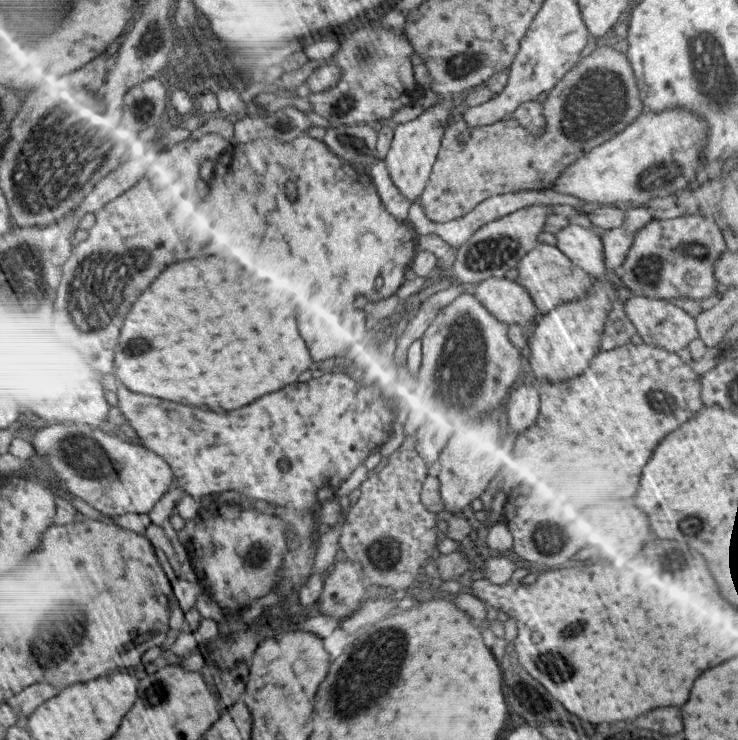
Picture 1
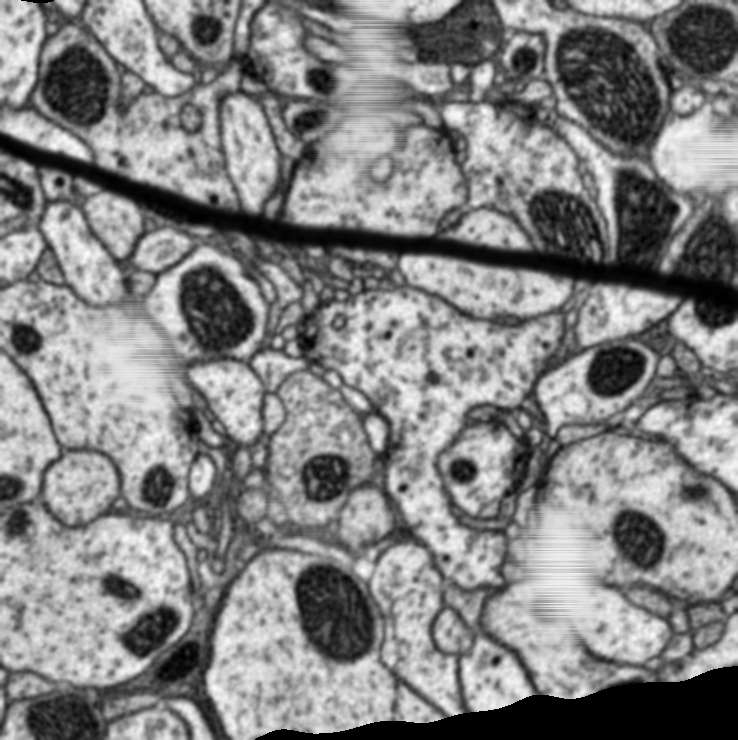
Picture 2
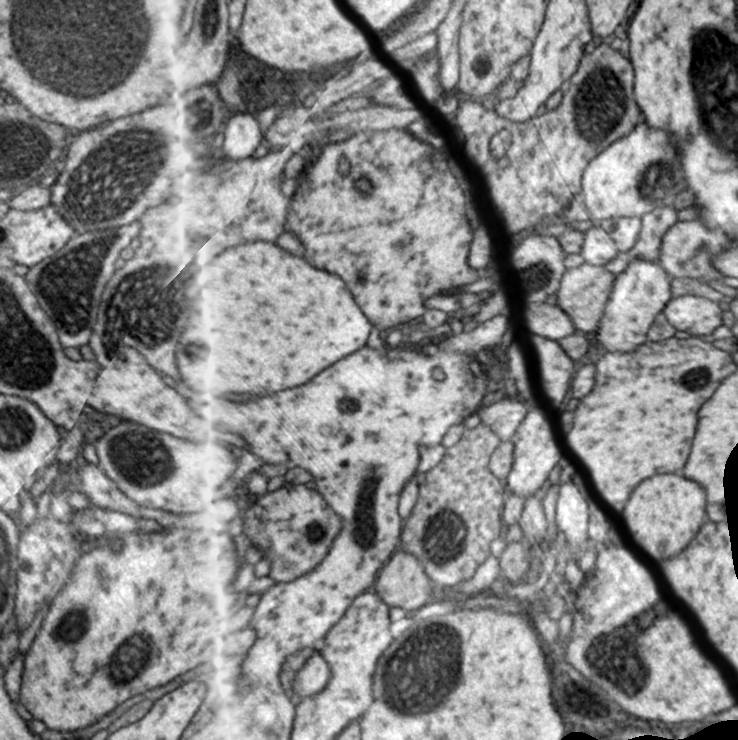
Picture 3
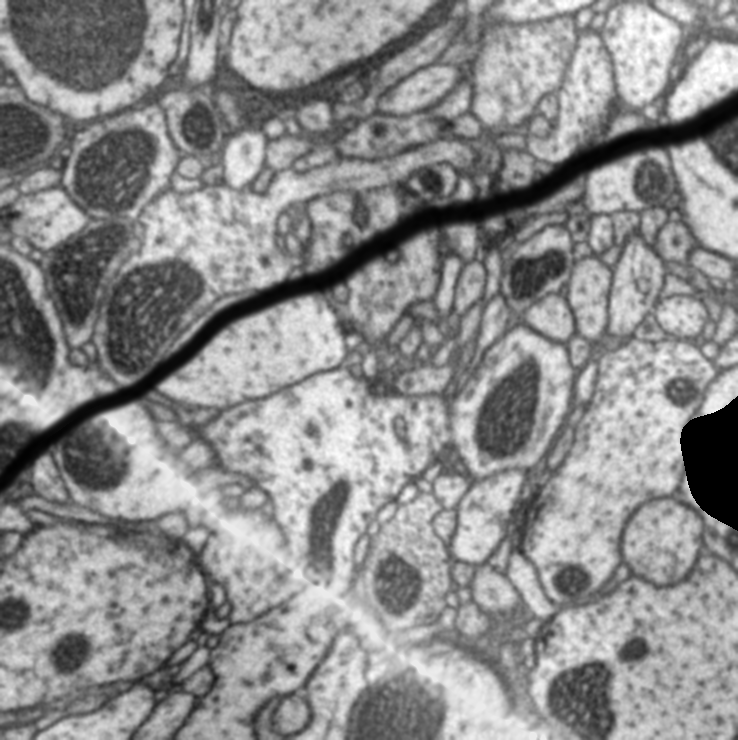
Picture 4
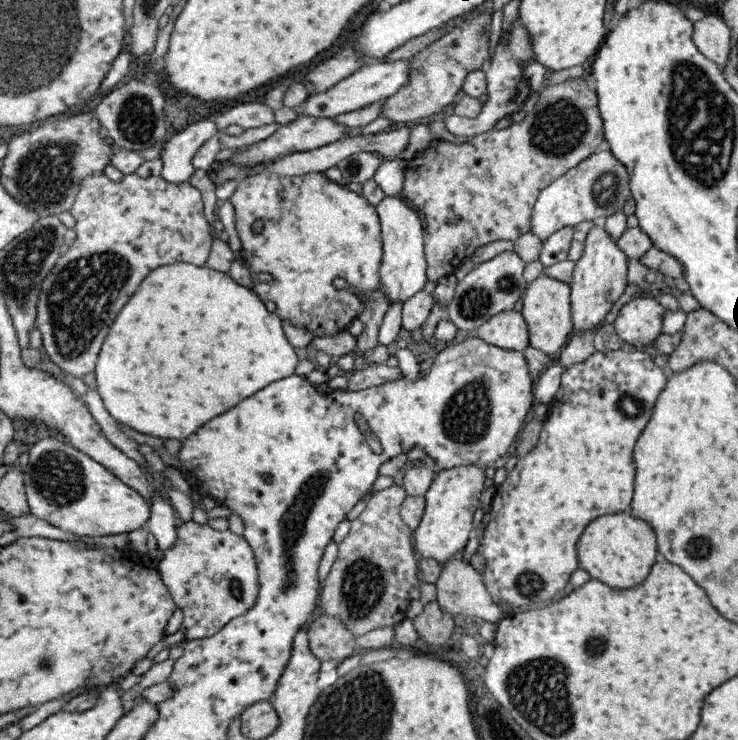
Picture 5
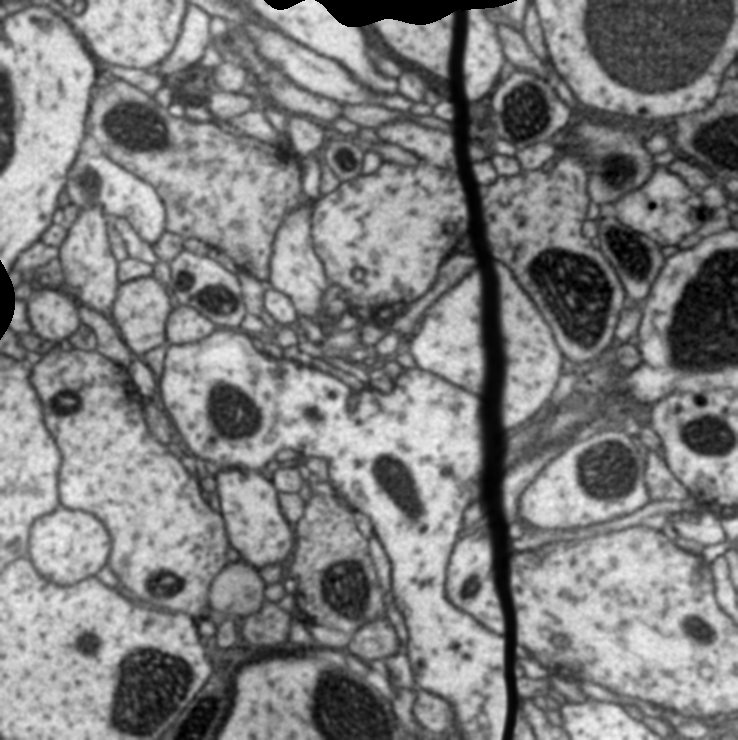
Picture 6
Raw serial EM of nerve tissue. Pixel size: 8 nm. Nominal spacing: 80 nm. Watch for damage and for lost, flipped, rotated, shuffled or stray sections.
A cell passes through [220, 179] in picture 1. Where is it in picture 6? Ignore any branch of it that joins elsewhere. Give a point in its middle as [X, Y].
[398, 223]

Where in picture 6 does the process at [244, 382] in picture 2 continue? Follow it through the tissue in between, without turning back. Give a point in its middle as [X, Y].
[250, 503]

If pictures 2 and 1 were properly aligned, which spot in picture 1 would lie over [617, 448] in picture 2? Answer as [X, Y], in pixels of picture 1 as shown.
[82, 535]

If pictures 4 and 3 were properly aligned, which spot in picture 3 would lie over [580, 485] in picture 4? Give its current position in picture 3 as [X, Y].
[590, 453]

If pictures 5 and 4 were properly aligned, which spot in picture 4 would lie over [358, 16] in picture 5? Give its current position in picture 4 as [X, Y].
[431, 9]

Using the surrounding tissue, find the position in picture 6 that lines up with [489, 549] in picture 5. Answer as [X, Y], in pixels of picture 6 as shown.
[207, 545]

